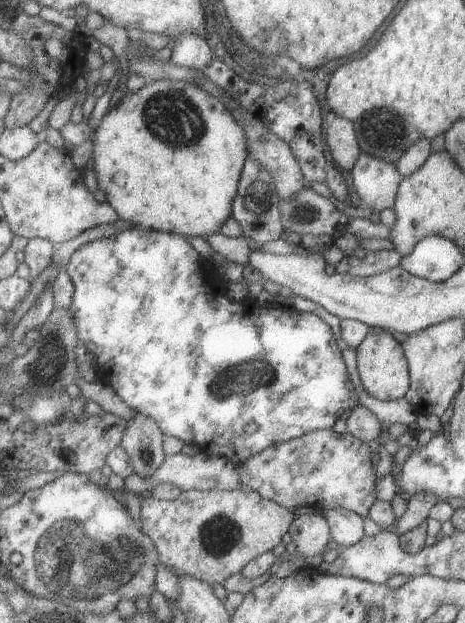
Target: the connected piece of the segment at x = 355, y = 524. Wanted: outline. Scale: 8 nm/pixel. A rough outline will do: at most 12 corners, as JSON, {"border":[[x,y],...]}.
{"border":[[321,507],[342,546],[365,536],[365,519],[346,508]]}

